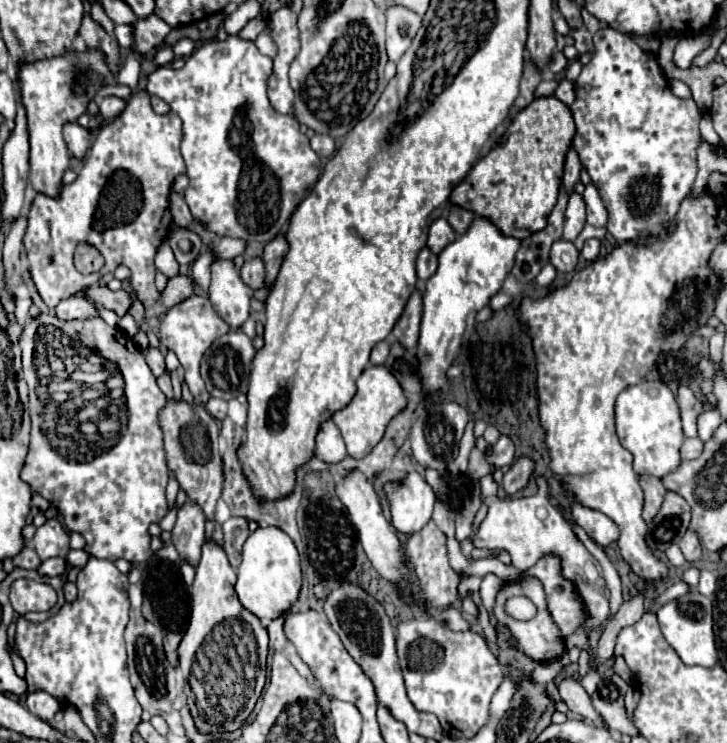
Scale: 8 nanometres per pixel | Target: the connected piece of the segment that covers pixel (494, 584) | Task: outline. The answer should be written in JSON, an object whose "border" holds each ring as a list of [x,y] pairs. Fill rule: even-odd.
{"border":[[[488,573],[482,577],[482,583],[480,583],[480,597],[482,597],[482,605],[486,607],[486,611],[490,613],[492,617],[492,607],[494,607],[494,601],[496,601],[496,595],[498,591],[502,589],[504,581],[500,577],[496,577],[494,573]]]}

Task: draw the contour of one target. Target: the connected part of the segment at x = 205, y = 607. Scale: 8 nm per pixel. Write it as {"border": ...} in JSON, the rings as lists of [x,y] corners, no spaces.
{"border":[[[206,539],[206,543],[202,545],[200,563],[196,567],[196,579],[194,579],[194,583],[192,583],[189,590],[191,596],[191,619],[190,625],[188,625],[188,629],[186,629],[184,637],[182,637],[182,643],[178,647],[180,669],[190,671],[190,661],[194,661],[194,653],[198,651],[198,645],[202,645],[202,641],[206,639],[206,633],[210,633],[210,629],[214,629],[214,625],[218,625],[218,621],[226,621],[226,617],[238,617],[238,621],[246,621],[246,625],[250,625],[250,629],[254,629],[254,639],[258,641],[258,693],[260,693],[266,682],[268,631],[266,631],[266,627],[262,627],[258,617],[254,617],[254,613],[250,613],[238,601],[238,595],[234,593],[234,583],[236,583],[236,571],[228,563],[228,557],[226,557],[224,549],[214,539]]]}

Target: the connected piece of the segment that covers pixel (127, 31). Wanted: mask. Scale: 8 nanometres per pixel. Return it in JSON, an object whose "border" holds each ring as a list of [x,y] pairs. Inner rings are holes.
{"border":[[[116,25],[114,35],[124,49],[132,49],[132,45],[134,45],[134,25]]]}

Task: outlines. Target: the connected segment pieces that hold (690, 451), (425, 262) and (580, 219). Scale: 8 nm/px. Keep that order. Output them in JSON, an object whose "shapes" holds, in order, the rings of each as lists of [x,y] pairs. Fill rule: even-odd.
{"shapes":[[[[692,437],[692,439],[684,441],[680,453],[682,453],[682,459],[694,459],[694,457],[698,457],[702,453],[702,449],[704,449],[702,439],[700,437]]],[[[424,247],[418,255],[418,263],[416,263],[416,271],[420,279],[430,279],[434,275],[434,269],[438,269],[438,255],[434,255],[428,247]]],[[[578,193],[570,195],[568,207],[566,207],[566,219],[564,219],[564,239],[566,241],[574,241],[578,237],[578,233],[584,229],[586,225],[586,207],[584,201]]]]}

